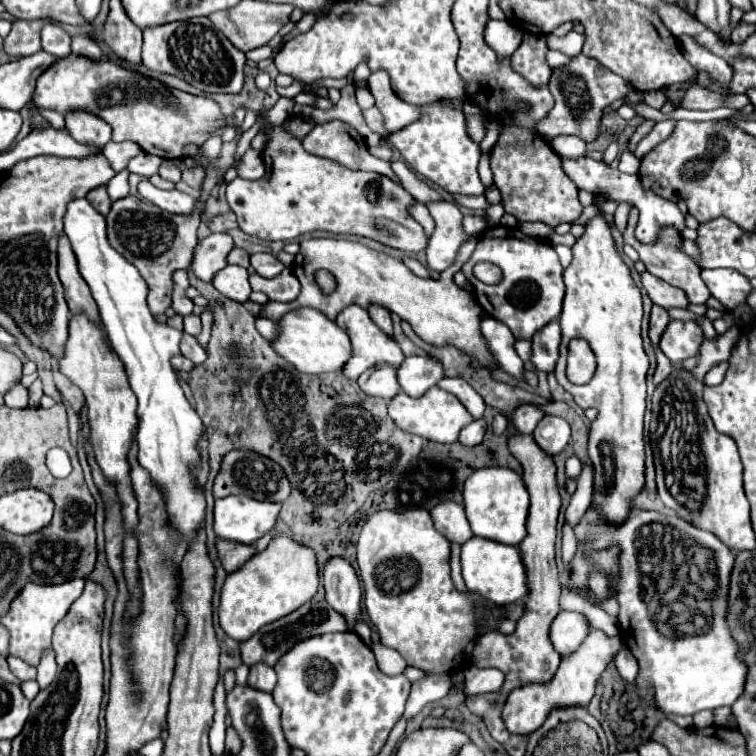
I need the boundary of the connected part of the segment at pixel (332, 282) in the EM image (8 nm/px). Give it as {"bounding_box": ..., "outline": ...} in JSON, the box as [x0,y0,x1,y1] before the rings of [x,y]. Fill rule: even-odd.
{"bounding_box":[316,270,336,294],"outline":[[[319,270],[316,274],[316,282],[325,294],[333,292],[336,288],[336,280],[327,270]]]}

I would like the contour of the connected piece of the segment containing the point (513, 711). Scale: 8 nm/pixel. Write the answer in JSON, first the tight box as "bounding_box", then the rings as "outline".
{"bounding_box":[502,626,622,734],"outline":[[[588,626],[588,638],[580,644],[580,648],[574,654],[562,658],[556,676],[548,684],[528,684],[510,692],[502,712],[502,720],[506,728],[512,734],[532,734],[544,724],[548,710],[556,706],[586,706],[594,696],[594,688],[600,674],[604,672],[608,662],[612,662],[614,654],[620,648],[622,648],[622,640],[608,638],[602,630]]]}

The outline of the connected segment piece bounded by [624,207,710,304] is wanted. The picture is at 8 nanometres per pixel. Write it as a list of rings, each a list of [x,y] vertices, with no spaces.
[[[633,207],[630,216],[628,216],[628,226],[626,226],[626,230],[624,230],[624,242],[630,244],[630,246],[640,254],[640,260],[646,264],[646,270],[648,270],[650,274],[654,274],[656,278],[660,278],[660,280],[664,280],[664,282],[668,282],[668,284],[672,284],[672,286],[676,286],[676,288],[682,288],[692,304],[702,304],[702,302],[706,302],[706,300],[710,298],[710,290],[708,290],[701,278],[700,268],[682,251],[681,244],[679,244],[681,241],[680,233],[672,227],[666,227],[660,231],[656,243],[642,244],[642,242],[634,236],[638,219],[639,211],[636,207]]]

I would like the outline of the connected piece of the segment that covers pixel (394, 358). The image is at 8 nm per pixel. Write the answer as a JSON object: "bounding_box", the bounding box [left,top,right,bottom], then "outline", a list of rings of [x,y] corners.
{"bounding_box":[336,306,404,380],"outline":[[[348,306],[344,308],[338,318],[336,318],[336,324],[350,336],[350,342],[352,342],[352,358],[344,364],[344,370],[340,374],[344,374],[344,378],[348,380],[356,380],[364,370],[376,366],[376,364],[390,364],[390,366],[400,366],[400,362],[404,360],[404,354],[400,350],[400,346],[388,338],[368,316],[368,312],[360,306]]]}

